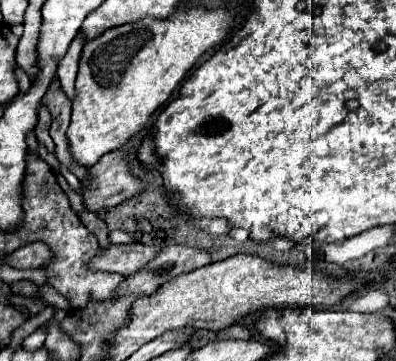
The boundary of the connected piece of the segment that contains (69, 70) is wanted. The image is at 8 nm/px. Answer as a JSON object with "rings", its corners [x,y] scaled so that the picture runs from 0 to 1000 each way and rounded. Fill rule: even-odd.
{"rings":[[[194,94],[179,116],[167,152],[146,177],[144,211],[154,233],[152,238],[179,283],[192,266],[189,219],[212,111],[215,102],[210,97]]]}

